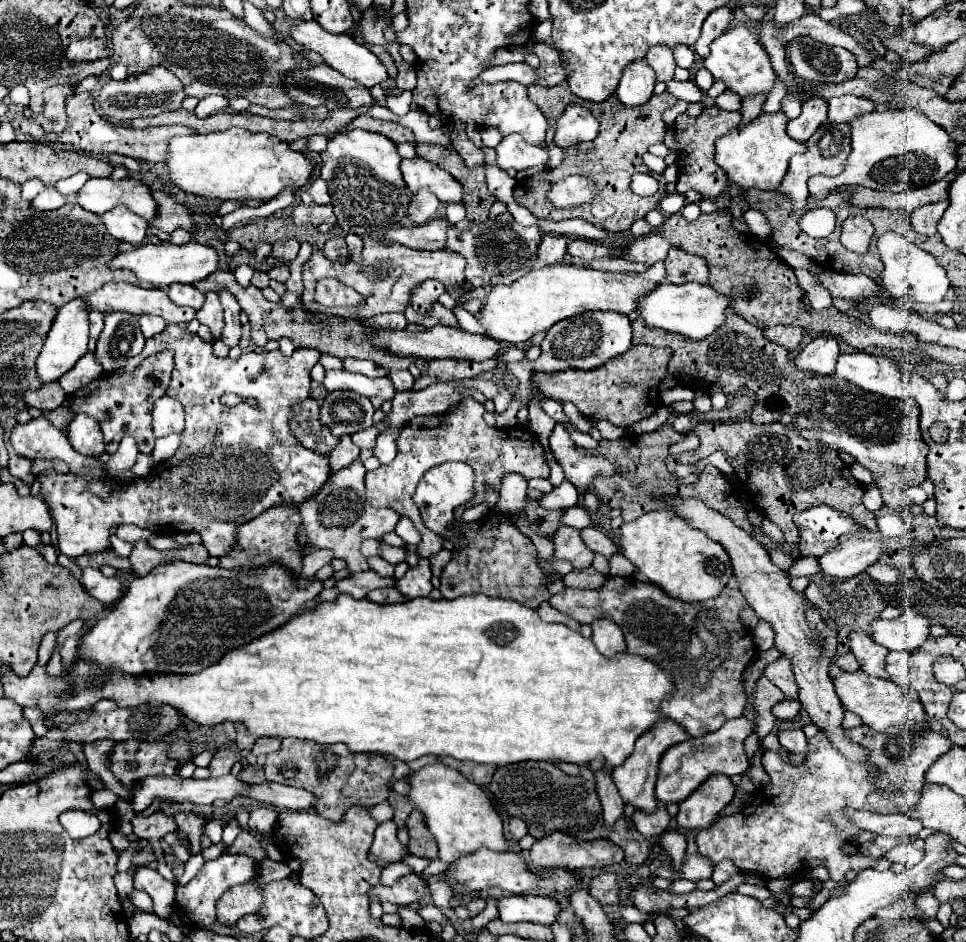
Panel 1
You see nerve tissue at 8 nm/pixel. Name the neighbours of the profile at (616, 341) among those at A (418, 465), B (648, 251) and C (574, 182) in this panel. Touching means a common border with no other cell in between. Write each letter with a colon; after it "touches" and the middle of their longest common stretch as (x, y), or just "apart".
A: touches (505, 426)
B: apart
C: apart

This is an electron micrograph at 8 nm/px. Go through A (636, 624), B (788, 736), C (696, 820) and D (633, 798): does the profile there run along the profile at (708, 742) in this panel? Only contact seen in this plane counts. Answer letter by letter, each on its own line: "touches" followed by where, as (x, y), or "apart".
A: touches (718, 728)
B: apart
C: touches (705, 780)
D: touches (659, 763)

